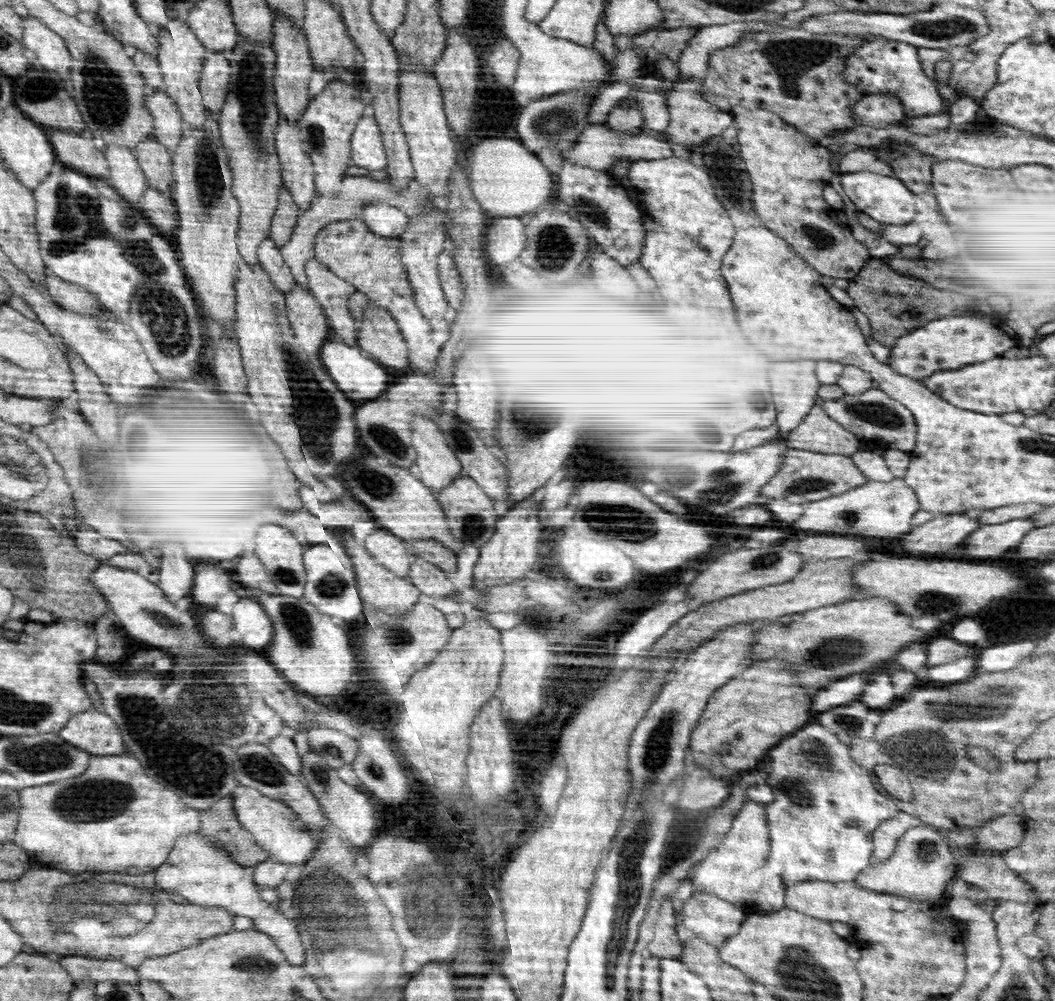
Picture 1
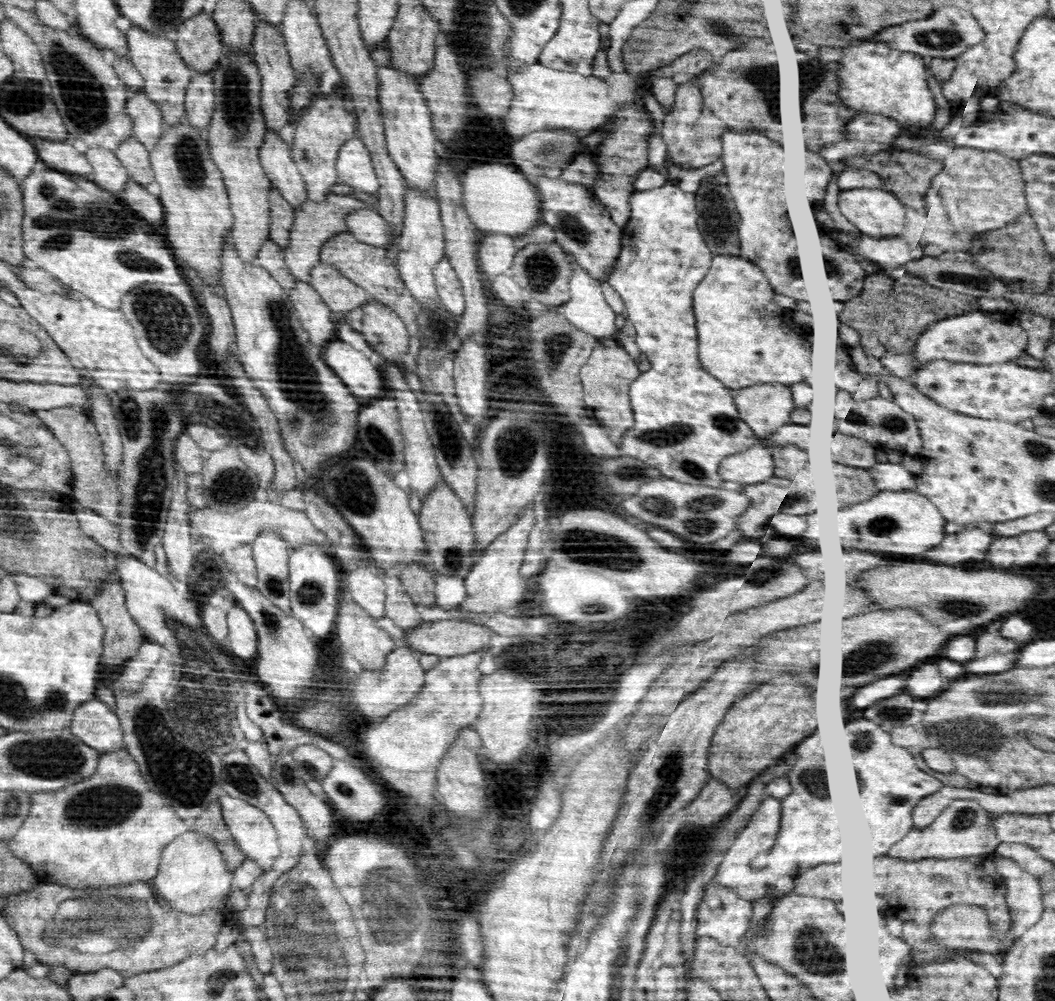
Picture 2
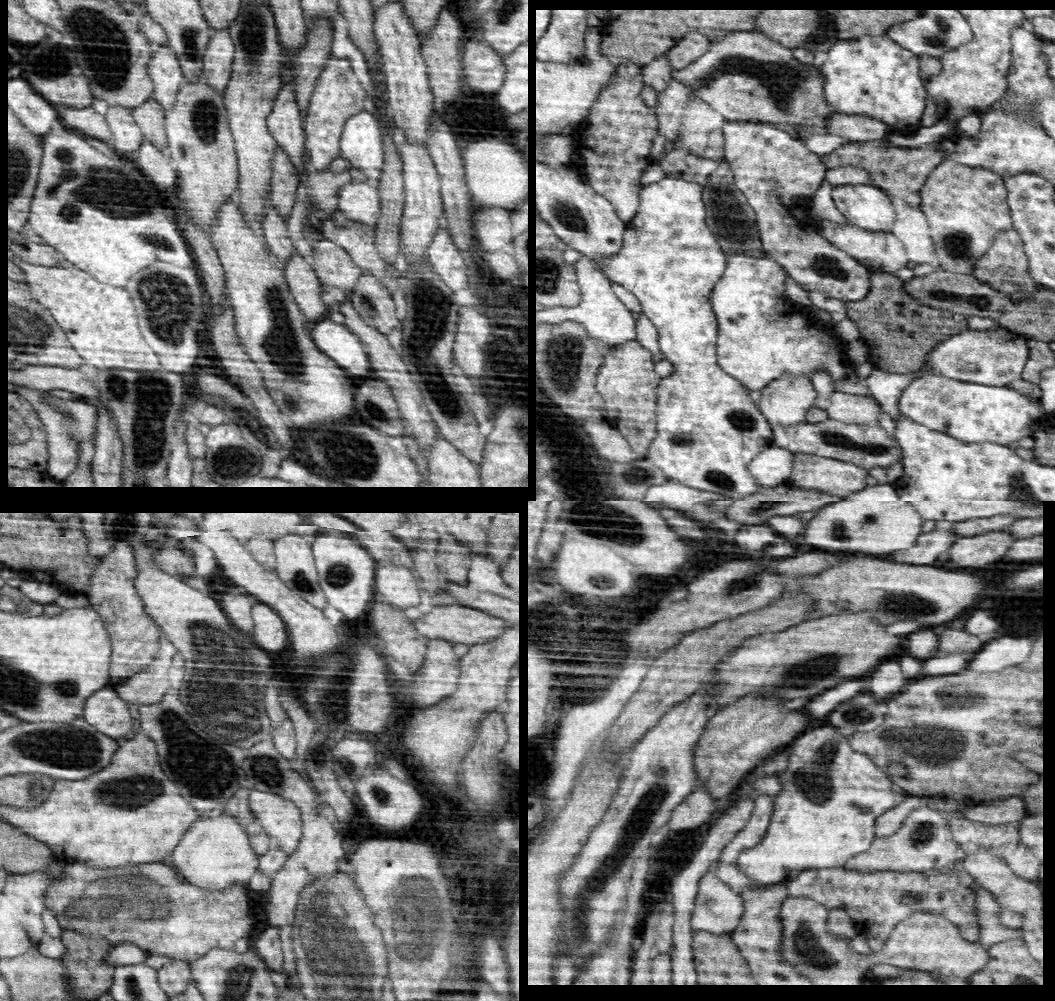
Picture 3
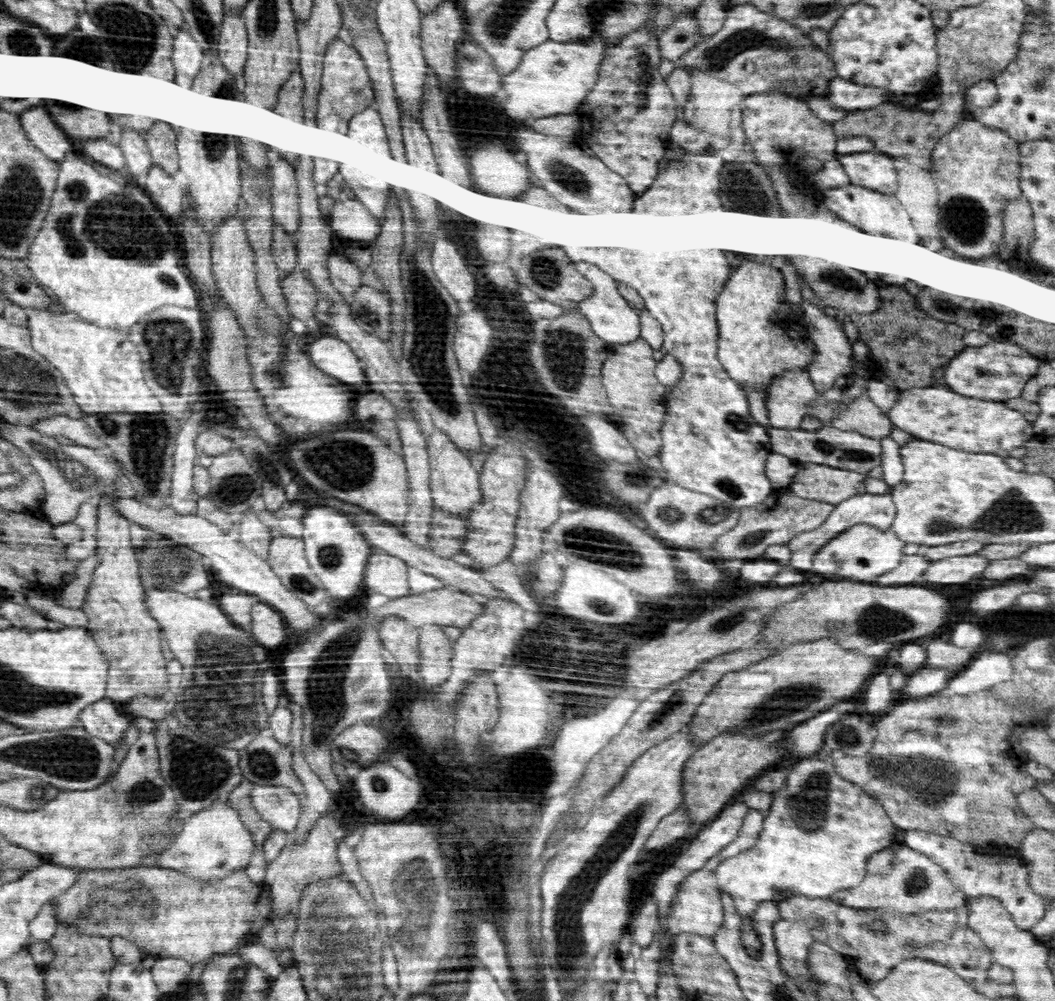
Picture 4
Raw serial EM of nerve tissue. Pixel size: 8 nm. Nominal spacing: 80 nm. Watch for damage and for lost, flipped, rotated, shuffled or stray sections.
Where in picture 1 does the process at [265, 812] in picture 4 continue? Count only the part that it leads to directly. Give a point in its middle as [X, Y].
[271, 820]

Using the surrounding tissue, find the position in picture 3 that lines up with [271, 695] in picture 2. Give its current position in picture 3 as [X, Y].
[298, 685]

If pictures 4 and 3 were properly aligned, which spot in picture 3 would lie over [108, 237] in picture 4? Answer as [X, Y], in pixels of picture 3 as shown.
[103, 199]

